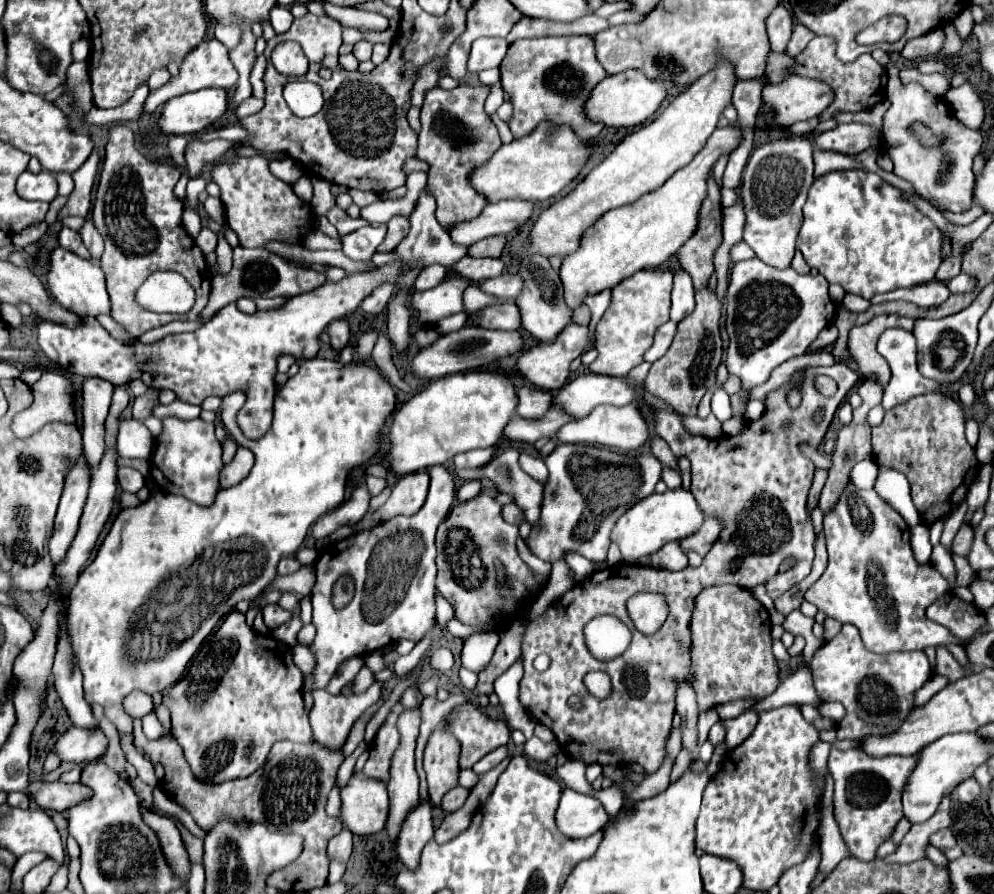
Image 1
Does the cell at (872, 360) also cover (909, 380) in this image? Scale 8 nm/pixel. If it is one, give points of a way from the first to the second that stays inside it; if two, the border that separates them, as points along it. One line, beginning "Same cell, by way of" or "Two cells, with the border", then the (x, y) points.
Two cells, with the border (884, 387), (888, 384), (891, 373), (888, 362), (876, 349), (879, 336), (889, 328), (899, 327), (912, 331)

